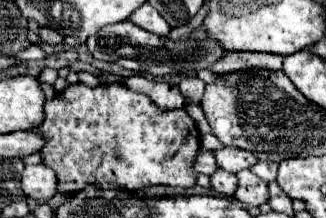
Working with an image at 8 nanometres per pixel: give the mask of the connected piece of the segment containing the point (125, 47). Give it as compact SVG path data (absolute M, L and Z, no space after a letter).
M120 21L102 27L96 35L88 37L86 47L92 53L92 57L98 61L116 63L136 73L146 71L148 75L154 77L164 77L164 75L194 77L196 71L212 67L216 61L220 61L226 55L226 49L206 33L190 33L180 41L170 41L168 37L158 37L154 33L148 33L130 21Z

